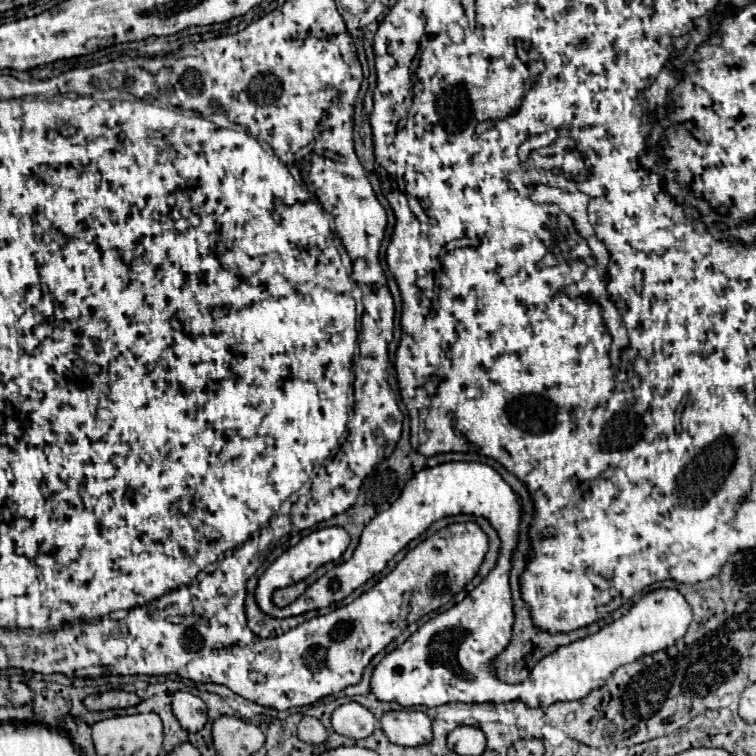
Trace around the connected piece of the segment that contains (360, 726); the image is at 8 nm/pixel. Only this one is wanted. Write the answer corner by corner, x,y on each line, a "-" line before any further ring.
355,701
339,705
331,715
333,729
351,739
369,737
375,731
375,721
373,713

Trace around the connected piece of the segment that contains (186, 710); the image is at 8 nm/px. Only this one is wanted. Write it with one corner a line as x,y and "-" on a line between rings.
177,691
171,699
171,707
173,707
177,721
187,731
199,731
207,723
205,703
189,691

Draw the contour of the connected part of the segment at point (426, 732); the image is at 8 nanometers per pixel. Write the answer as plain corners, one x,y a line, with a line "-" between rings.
415,709
387,711
381,719
381,729
391,743
415,747
431,739
431,717

